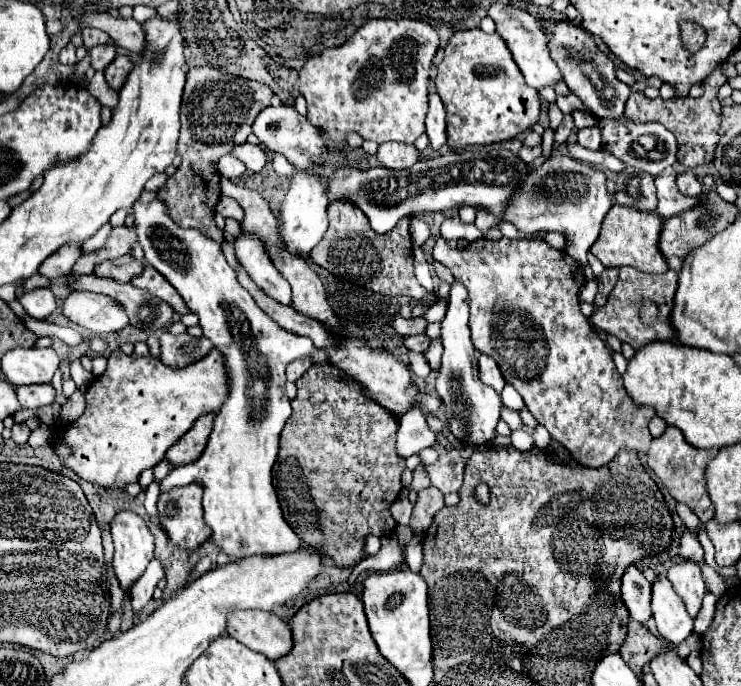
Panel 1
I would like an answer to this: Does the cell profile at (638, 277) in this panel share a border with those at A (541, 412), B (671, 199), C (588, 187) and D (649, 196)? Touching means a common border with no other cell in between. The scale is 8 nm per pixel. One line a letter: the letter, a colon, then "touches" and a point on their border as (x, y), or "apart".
A: touches (591, 323)
B: apart
C: apart
D: apart

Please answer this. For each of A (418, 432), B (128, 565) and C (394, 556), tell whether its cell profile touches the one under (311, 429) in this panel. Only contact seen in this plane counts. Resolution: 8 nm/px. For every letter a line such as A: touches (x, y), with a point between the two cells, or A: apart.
A: touches (395, 444)
B: apart
C: touches (387, 532)

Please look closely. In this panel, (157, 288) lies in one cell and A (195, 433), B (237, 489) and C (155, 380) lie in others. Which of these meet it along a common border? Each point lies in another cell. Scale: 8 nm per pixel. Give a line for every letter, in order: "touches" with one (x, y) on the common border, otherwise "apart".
A: apart
B: touches (170, 285)
C: apart

